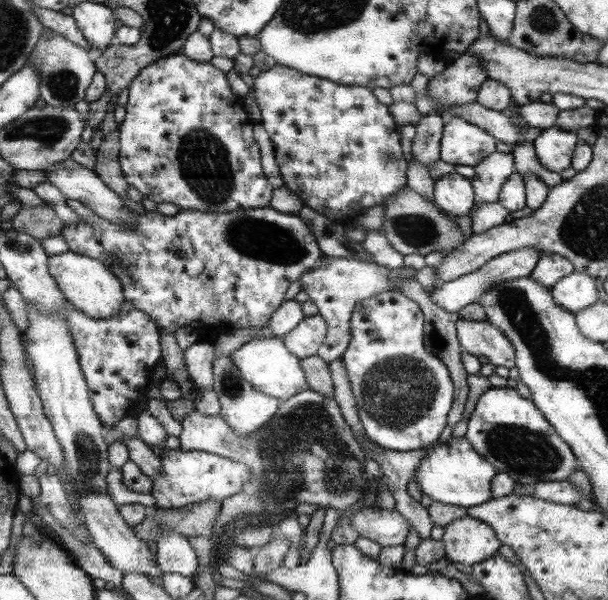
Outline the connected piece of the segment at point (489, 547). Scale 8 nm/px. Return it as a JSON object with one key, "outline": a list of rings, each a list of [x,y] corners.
{"outline":[[[469,516],[447,525],[442,541],[445,542],[445,557],[467,566],[490,559],[501,545],[493,526]]]}

